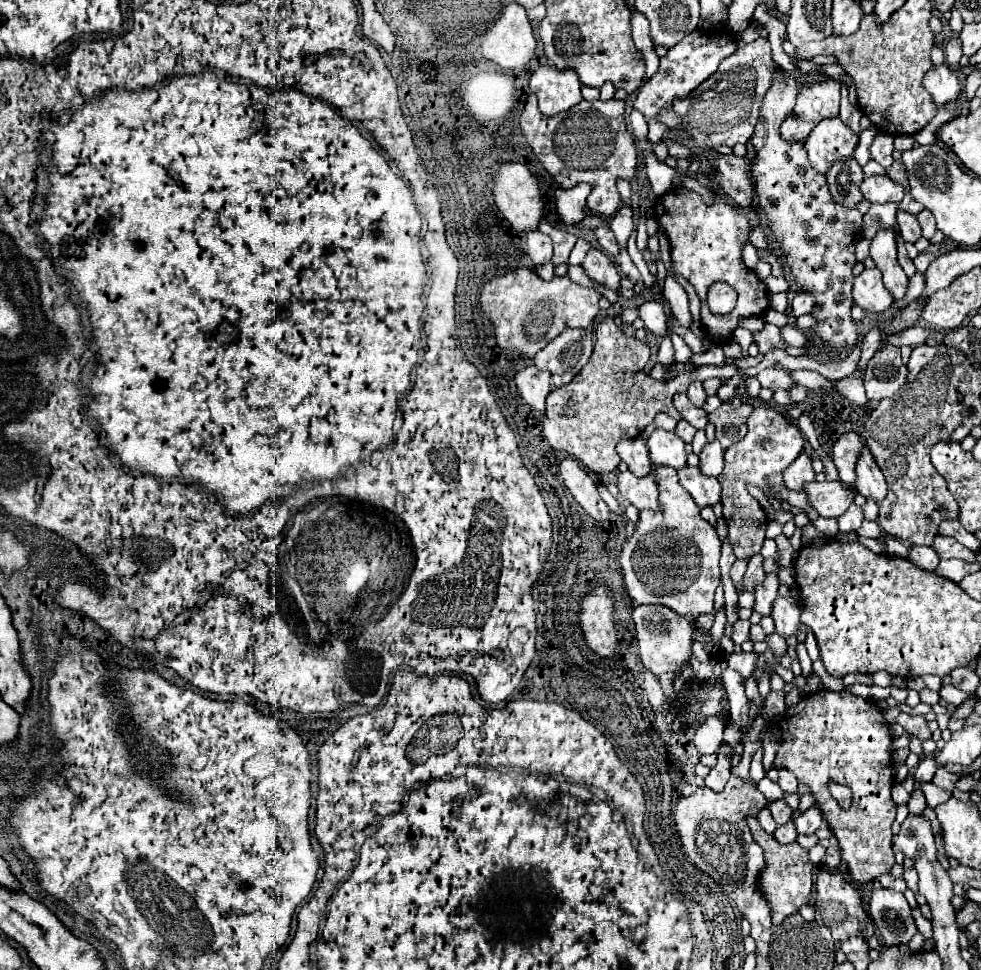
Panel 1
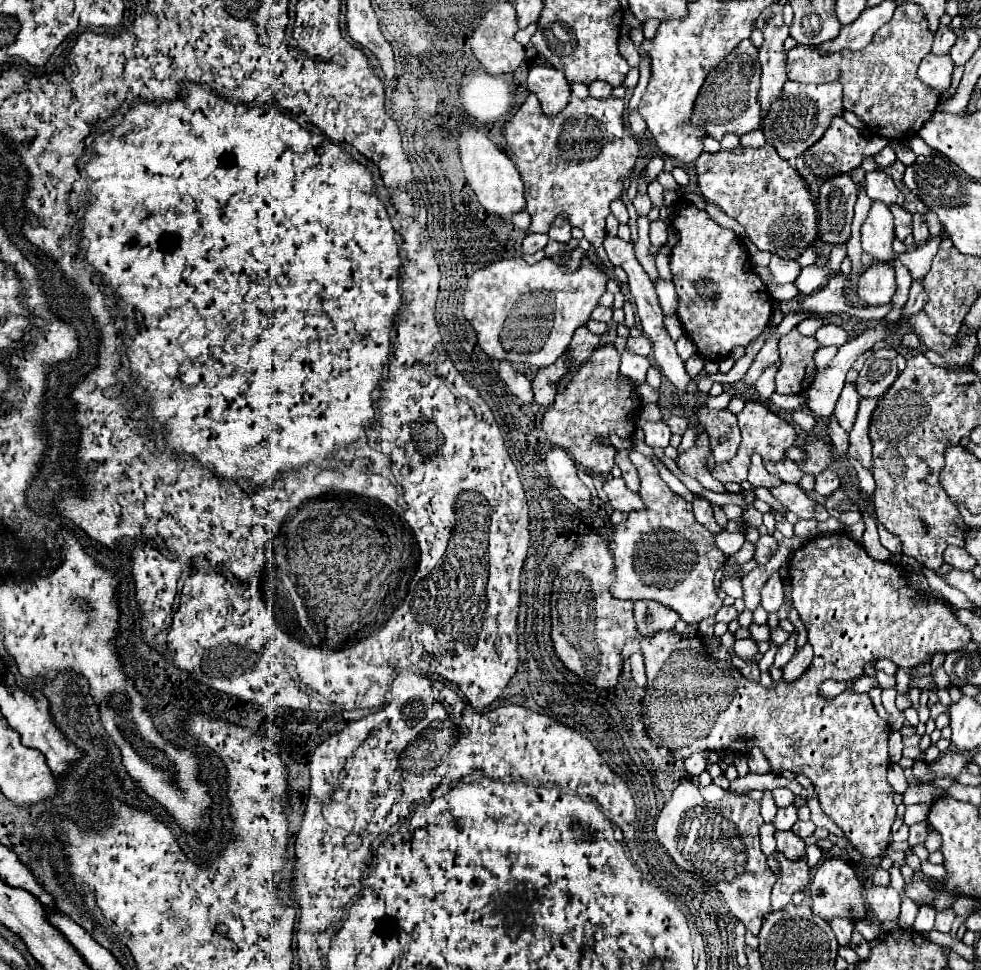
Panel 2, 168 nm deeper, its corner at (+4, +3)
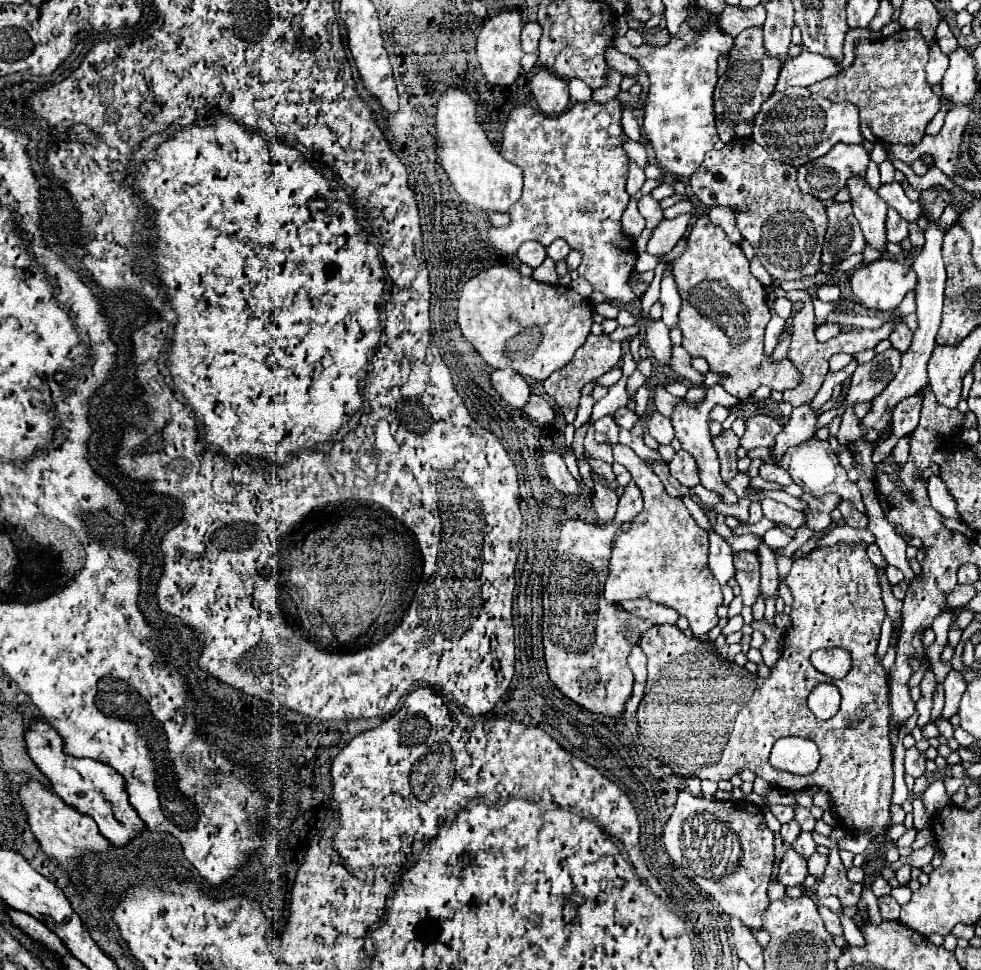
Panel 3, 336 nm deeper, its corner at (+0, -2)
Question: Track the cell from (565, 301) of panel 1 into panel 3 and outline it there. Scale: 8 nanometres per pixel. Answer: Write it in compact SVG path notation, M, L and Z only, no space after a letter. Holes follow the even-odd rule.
M493 266L471 278L457 306L457 320L465 340L475 346L491 368L509 366L537 382L543 382L573 360L575 350L589 336L591 316L593 306L575 290L523 278L519 270L507 266Z

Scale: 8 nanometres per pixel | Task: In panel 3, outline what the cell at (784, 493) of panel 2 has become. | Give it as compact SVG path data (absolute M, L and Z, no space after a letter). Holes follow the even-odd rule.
M771 498L761 500L763 506L763 516L769 518L771 522L775 522L775 526L789 526L793 530L797 530L801 524L805 524L805 514L799 510L793 510L785 504L779 504Z

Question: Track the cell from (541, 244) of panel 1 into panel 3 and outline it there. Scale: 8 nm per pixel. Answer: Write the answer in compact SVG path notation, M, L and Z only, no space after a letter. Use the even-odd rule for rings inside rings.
M525 242L525 244L521 244L521 248L517 250L517 258L523 262L523 264L527 264L527 266L531 266L531 268L537 268L543 260L545 260L545 248L541 246L541 244L537 244L537 242Z

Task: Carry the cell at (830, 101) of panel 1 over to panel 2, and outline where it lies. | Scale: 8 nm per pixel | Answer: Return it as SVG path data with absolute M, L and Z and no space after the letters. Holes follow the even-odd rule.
M787 81L783 87L783 95L771 105L767 117L763 119L763 133L769 145L777 149L781 159L795 159L805 149L809 149L829 127L835 115L841 115L841 83L821 83L821 85L801 85L795 81Z

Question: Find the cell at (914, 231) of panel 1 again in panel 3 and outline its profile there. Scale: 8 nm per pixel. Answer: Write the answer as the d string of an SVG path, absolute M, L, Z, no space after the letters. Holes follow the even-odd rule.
M893 208L887 210L887 220L885 220L885 228L887 228L887 242L901 242L907 238L909 230L907 230L909 222L901 220L901 216L897 212L893 212Z

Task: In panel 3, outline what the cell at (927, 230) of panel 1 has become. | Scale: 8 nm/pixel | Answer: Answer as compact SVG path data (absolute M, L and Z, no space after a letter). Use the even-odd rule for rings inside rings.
M915 222L909 224L909 240L911 240L913 248L923 248L923 242L925 242L925 238L923 238L923 230L921 230Z

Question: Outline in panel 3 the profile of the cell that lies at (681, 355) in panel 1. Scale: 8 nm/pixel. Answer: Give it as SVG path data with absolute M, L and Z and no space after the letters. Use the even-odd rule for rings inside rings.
M667 264L663 280L661 280L661 296L659 302L663 304L663 322L673 328L677 324L677 314L679 314L679 306L681 306L681 298L675 286L675 280L671 276L671 264Z

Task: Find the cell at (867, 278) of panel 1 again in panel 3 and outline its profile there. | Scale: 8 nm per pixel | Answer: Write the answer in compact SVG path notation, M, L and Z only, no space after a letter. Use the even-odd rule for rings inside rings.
M879 258L859 266L849 282L859 304L887 312L897 308L907 292L915 290L917 274L895 260Z

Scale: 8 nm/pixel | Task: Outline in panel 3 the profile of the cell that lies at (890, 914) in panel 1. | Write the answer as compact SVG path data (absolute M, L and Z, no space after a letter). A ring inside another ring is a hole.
M881 896L877 902L883 920L899 920L899 904L893 896Z

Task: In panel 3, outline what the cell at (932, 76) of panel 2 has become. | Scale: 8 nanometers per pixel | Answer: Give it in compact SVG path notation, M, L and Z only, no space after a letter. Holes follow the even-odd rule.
M931 44L931 50L929 50L929 62L927 62L927 82L933 86L933 84L941 84L943 80L943 74L945 74L945 68L949 64L949 58L937 48L937 44Z

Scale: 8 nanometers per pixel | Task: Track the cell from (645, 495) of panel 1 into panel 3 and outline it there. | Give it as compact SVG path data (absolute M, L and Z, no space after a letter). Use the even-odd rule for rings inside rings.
M595 484L593 486L593 492L591 492L591 504L593 504L593 510L597 514L597 520L599 522L609 522L617 510L617 494L615 490L603 486L603 484Z

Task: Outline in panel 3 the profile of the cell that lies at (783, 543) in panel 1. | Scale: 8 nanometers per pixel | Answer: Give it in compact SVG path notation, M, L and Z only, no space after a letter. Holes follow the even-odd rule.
M737 552L733 554L733 562L735 570L759 570L759 560L753 552Z

